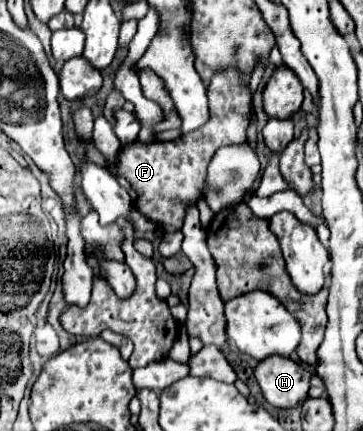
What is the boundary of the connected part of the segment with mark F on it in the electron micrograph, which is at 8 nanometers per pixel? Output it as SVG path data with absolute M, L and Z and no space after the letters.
M226 70L226 72L214 74L212 82L208 84L208 100L210 100L210 118L204 126L200 126L200 130L196 130L192 134L184 134L184 138L180 138L180 140L168 140L168 142L134 140L130 144L124 144L120 148L112 168L106 164L106 158L102 156L102 152L94 146L92 110L80 108L72 114L74 130L76 130L80 144L86 150L86 158L92 158L92 162L110 170L110 174L116 176L122 186L128 186L128 194L132 196L136 210L142 216L146 216L150 222L158 224L164 232L178 230L184 220L186 204L196 202L198 194L202 194L206 166L208 166L212 154L220 146L242 144L246 140L252 98L250 98L248 86L240 84L240 74L236 70Z

